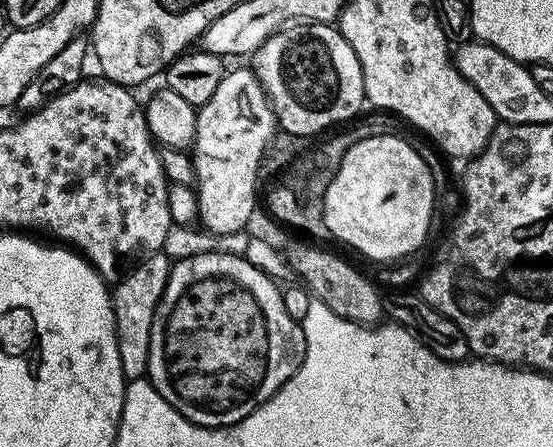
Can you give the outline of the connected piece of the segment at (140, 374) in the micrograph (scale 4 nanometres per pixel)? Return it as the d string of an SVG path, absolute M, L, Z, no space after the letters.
M161 250L145 255L144 261L111 289L112 309L118 338L118 358L122 358L122 374L125 381L143 380L148 374L150 358L150 326L154 324L154 310L166 288L173 261L168 260L167 251Z

